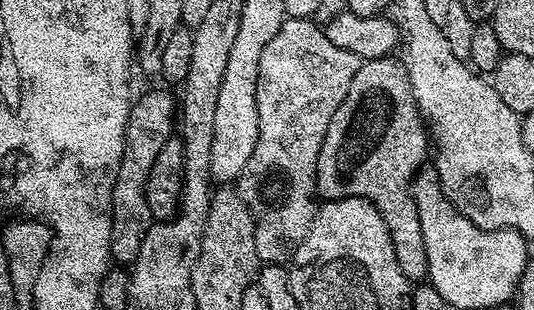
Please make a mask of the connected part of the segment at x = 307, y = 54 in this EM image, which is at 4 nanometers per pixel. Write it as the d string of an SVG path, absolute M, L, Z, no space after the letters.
M289 17L281 24L279 31L271 35L271 41L263 47L259 55L257 76L259 139L255 143L255 151L251 151L251 159L247 159L240 177L235 181L237 192L249 204L249 210L253 213L258 262L288 262L299 247L299 243L303 243L319 204L317 191L319 151L323 147L327 127L331 127L331 119L335 111L339 111L339 103L343 103L347 87L351 87L351 79L355 79L362 63L360 57L351 55L351 51L335 47L335 43L327 39L320 24L304 17Z

